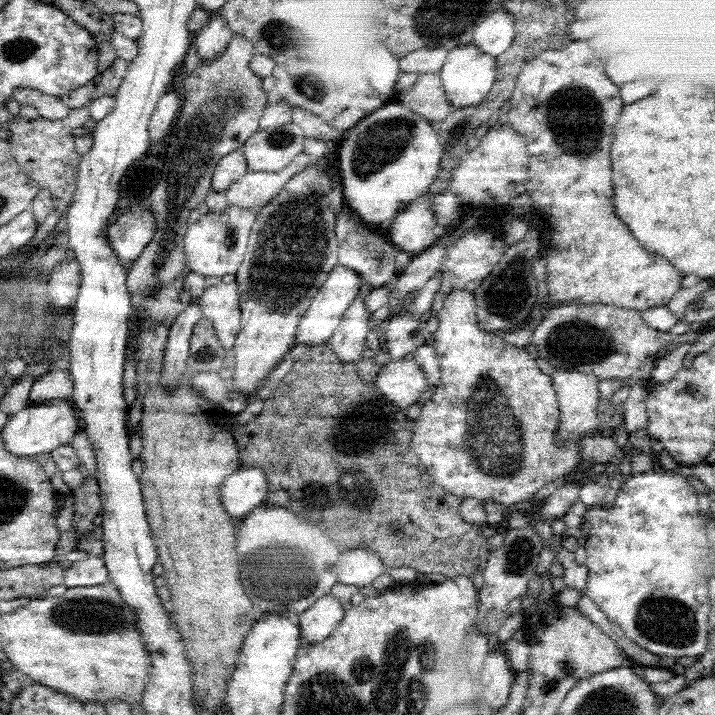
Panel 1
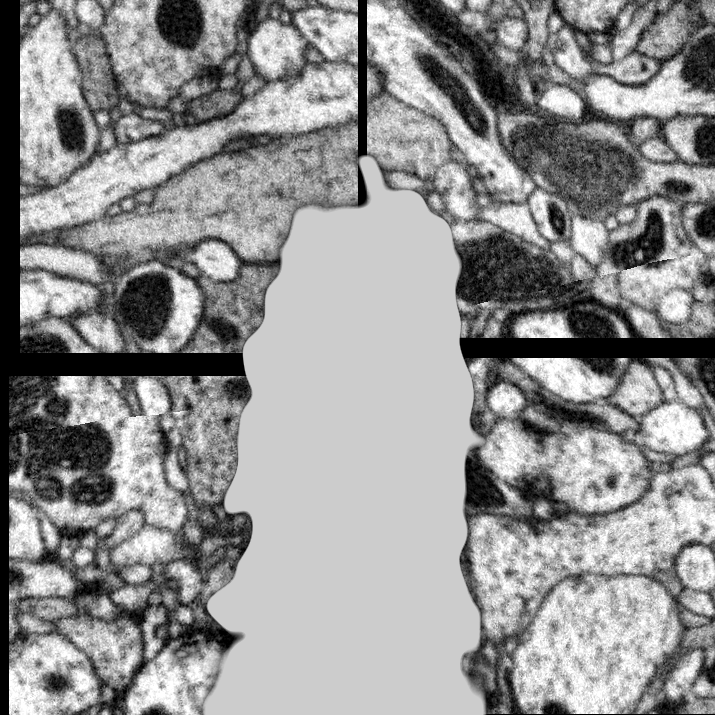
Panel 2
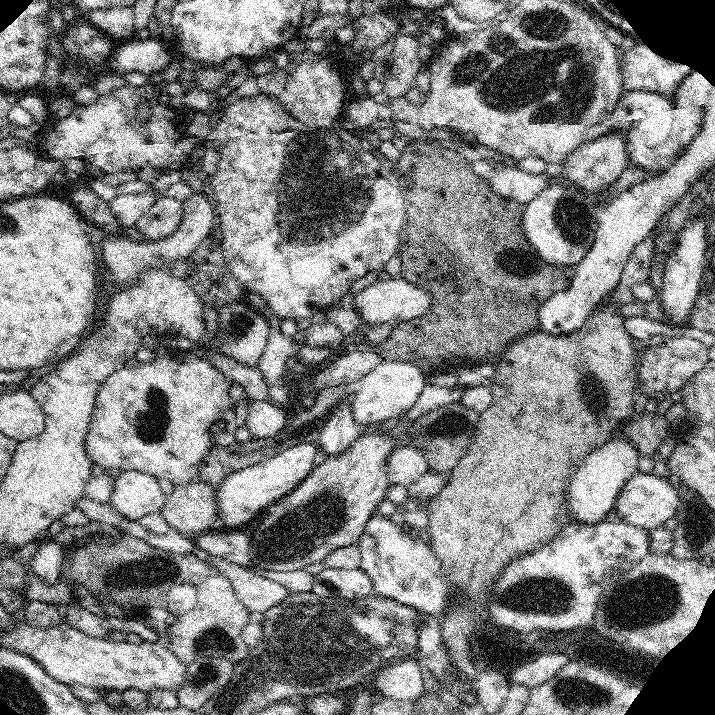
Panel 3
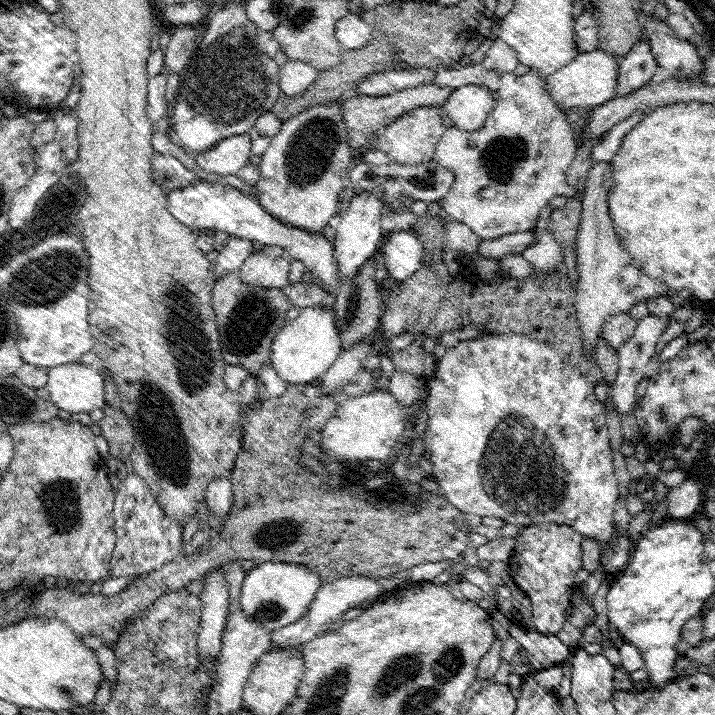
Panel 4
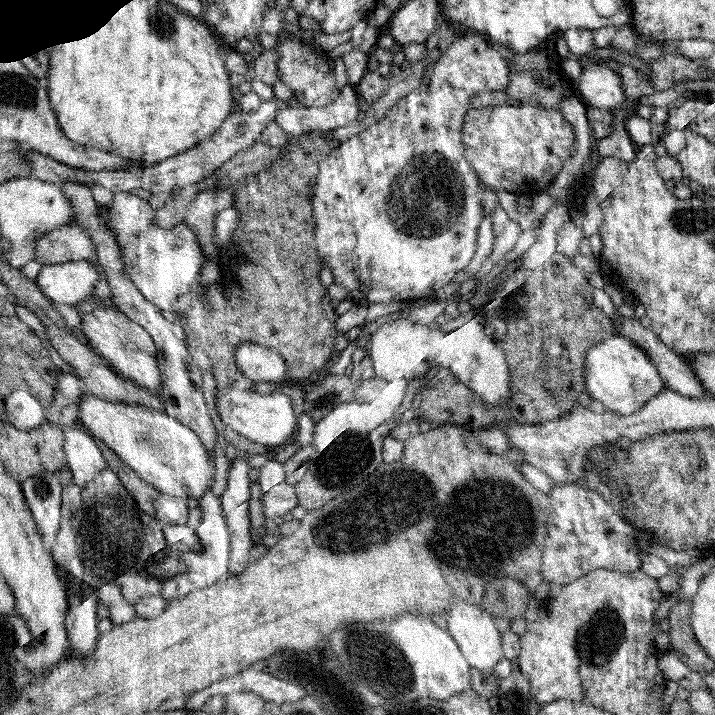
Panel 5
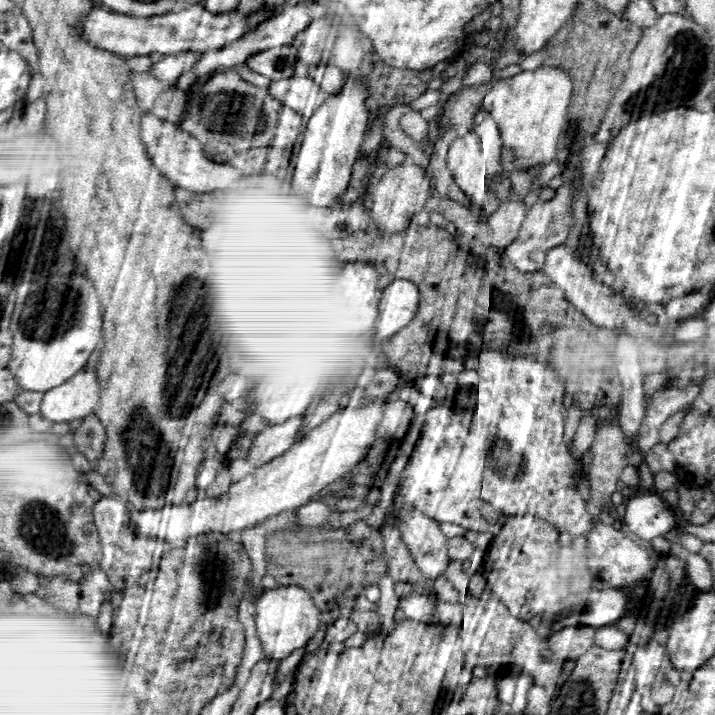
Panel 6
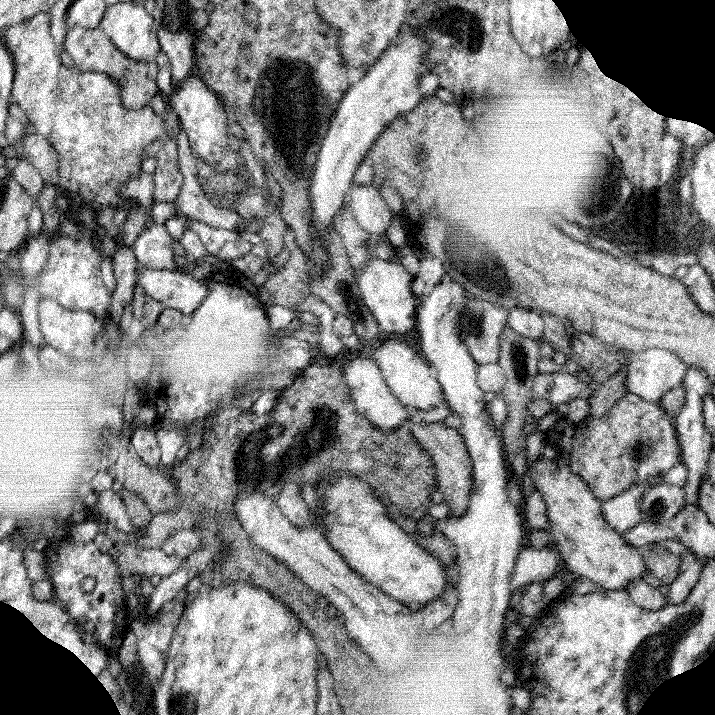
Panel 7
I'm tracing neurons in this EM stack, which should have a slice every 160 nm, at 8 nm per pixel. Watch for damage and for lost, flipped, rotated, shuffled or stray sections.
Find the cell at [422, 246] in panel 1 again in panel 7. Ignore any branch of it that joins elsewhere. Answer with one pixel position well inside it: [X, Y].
[376, 404]

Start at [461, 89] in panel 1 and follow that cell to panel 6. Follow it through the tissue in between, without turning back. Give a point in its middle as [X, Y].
[474, 165]

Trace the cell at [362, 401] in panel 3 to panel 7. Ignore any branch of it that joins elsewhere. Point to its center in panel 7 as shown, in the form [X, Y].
[384, 286]

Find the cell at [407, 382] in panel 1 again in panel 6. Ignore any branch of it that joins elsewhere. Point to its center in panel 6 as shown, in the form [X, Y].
[295, 477]

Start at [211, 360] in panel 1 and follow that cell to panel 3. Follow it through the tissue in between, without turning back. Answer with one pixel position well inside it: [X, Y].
[446, 432]

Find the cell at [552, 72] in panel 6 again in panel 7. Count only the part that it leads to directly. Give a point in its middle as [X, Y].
[391, 635]

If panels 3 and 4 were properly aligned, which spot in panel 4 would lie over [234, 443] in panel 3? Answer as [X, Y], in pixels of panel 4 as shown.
[423, 203]

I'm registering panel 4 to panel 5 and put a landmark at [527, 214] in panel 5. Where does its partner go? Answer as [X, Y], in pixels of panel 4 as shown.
[488, 559]

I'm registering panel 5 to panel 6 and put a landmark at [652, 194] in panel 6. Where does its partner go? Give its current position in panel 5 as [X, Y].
[139, 102]

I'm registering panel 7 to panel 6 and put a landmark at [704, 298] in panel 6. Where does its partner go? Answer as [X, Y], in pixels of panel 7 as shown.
[158, 653]

